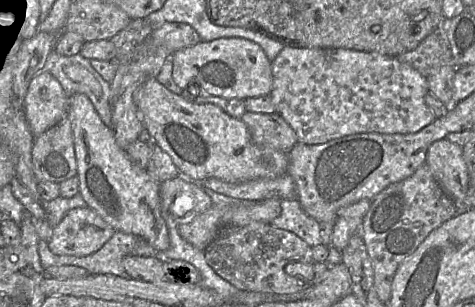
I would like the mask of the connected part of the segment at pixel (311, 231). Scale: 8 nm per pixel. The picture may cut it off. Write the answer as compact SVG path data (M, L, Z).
M282 199L281 209L281 214L270 223L272 226L296 234L312 248L322 244L319 223L303 210L298 200Z

